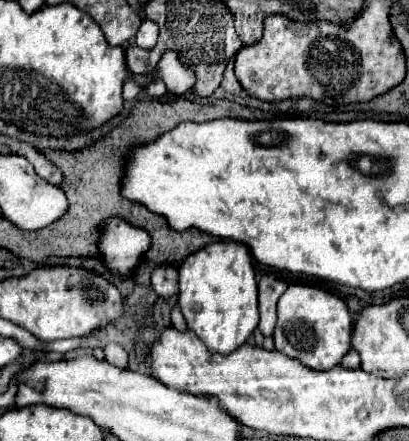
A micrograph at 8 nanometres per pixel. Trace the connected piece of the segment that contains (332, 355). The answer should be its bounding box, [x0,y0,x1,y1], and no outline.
[273,284,351,370]

